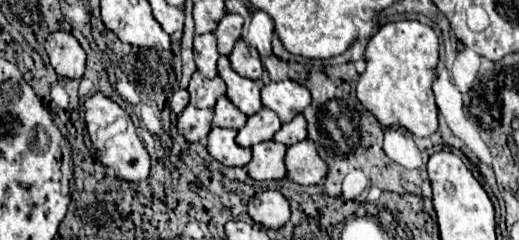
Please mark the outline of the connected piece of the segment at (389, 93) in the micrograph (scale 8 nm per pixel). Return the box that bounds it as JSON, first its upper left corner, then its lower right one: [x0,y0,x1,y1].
[356,21,438,137]

